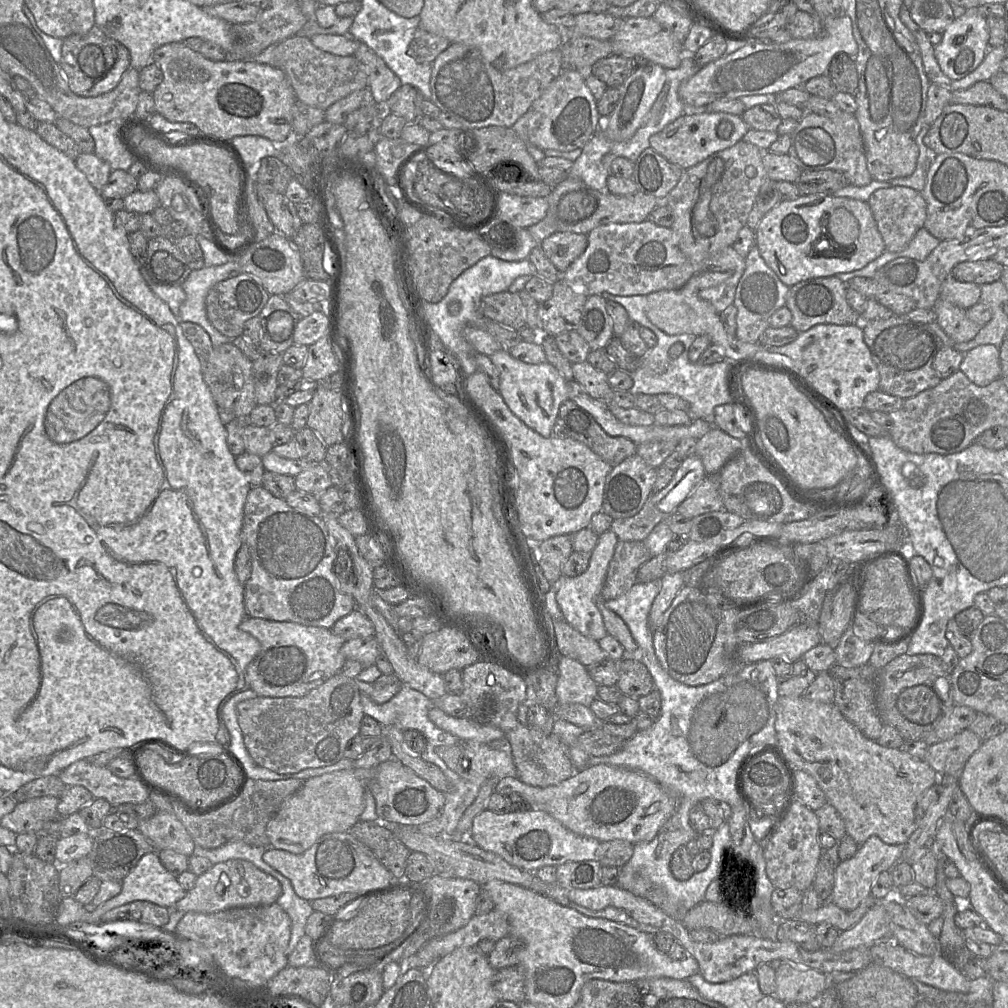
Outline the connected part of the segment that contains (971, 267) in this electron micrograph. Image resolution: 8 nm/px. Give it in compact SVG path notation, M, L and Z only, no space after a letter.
M993 259L962 262L953 268L951 276L958 281L981 286L1000 280L1003 268Z

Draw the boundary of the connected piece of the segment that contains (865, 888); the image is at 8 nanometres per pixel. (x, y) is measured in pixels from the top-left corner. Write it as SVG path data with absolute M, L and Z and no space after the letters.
M870 836L848 860L840 861L834 872L834 888L830 901L843 910L854 910L871 895L871 889L884 871L891 869L902 859L905 845L889 845L878 836Z

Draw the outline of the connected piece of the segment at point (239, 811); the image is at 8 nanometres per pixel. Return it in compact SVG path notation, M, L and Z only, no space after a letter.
M249 778L242 794L232 803L210 814L196 816L187 813L176 803L165 798L149 794L149 799L157 811L174 813L193 838L195 845L214 849L233 841L243 841L251 846L270 848L266 834L269 821L276 815L281 804L296 793L304 784L302 779L288 780L253 780Z

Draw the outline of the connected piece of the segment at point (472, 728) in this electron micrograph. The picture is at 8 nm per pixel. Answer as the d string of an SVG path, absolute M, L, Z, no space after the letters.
M434 706L429 709L428 717L438 728L463 741L489 744L505 737L505 733L496 727L480 725L468 718L452 717Z

